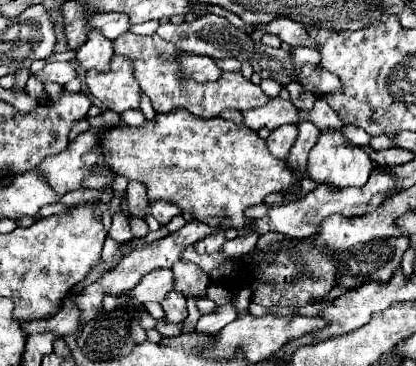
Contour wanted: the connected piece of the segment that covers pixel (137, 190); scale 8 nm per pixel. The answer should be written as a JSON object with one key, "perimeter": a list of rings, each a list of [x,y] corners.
{"perimeter":[[[129,182],[129,188],[127,188],[127,206],[129,206],[129,212],[133,216],[141,216],[145,218],[145,212],[149,210],[149,202],[147,202],[147,194],[143,190],[143,186],[139,182]]]}

